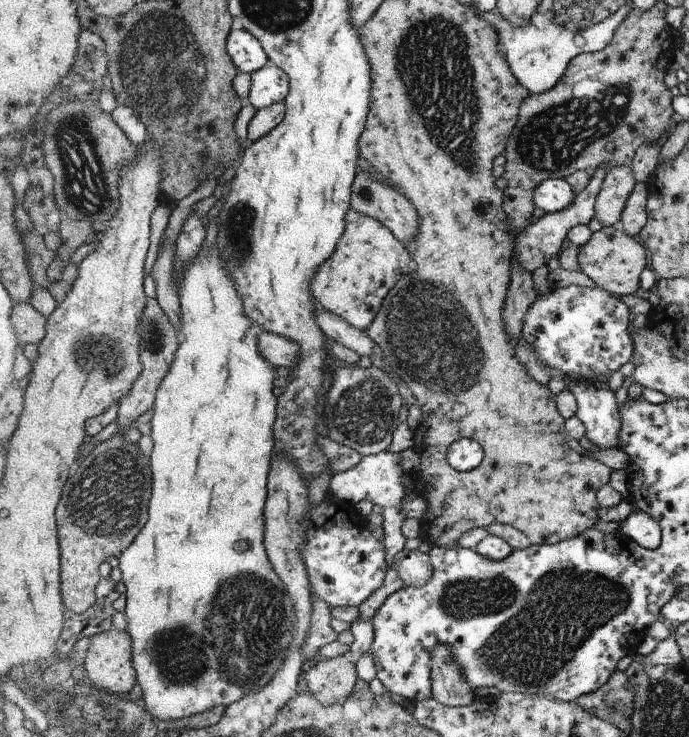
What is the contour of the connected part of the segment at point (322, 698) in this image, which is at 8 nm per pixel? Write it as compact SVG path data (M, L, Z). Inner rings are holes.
M346 655L320 660L306 672L306 684L324 706L343 703L353 693L356 669Z

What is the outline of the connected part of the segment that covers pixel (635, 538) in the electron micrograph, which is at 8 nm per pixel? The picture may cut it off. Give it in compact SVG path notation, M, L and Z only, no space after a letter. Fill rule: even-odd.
M636 508L631 516L620 523L619 531L627 540L637 543L643 549L654 550L661 545L659 522L647 512Z

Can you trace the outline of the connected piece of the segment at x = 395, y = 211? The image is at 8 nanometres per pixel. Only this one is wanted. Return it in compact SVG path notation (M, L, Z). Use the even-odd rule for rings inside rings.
M360 171L357 181L353 184L353 207L355 211L378 219L385 223L403 244L411 243L420 228L419 214L416 207L401 192L395 191L369 173Z

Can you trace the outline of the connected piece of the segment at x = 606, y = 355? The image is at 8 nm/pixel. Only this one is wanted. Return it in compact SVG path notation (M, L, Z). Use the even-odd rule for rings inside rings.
M570 285L550 289L547 296L534 301L529 312L525 314L524 328L521 332L521 336L537 350L544 364L551 366L554 371L561 370L567 381L581 381L610 374L631 360L634 344L628 330L630 310L620 300L616 300L614 295L600 287Z

